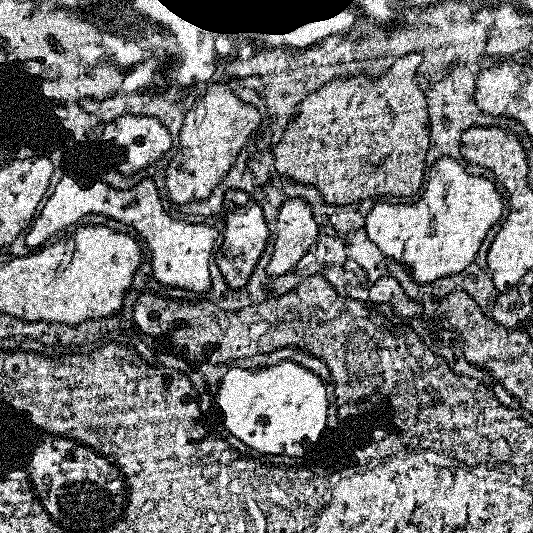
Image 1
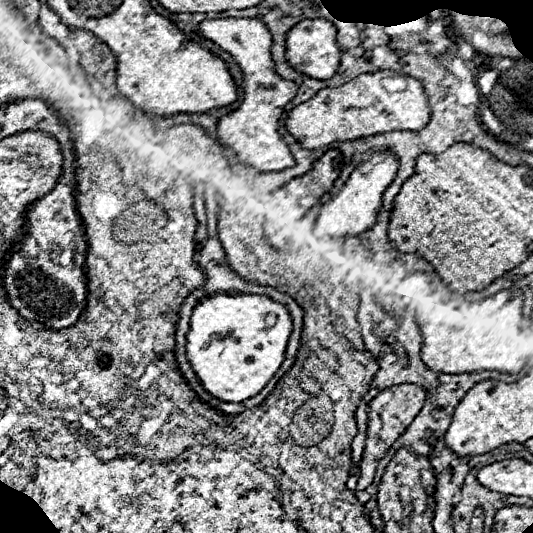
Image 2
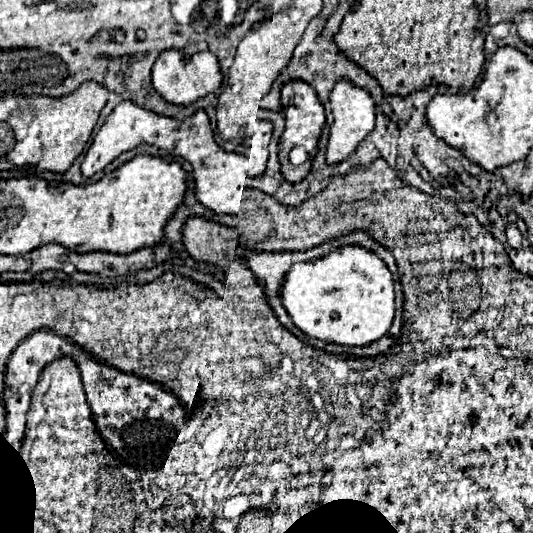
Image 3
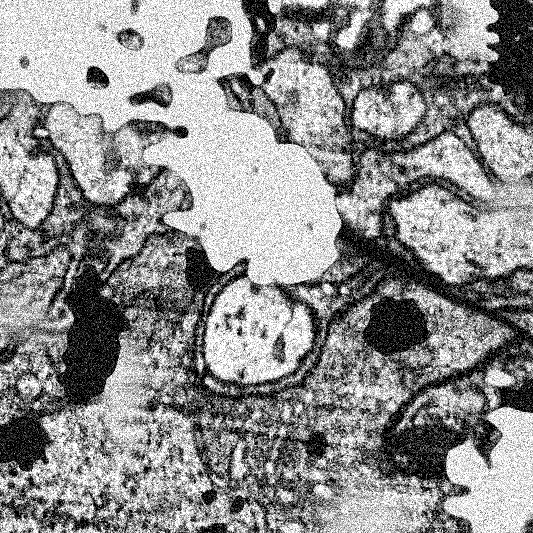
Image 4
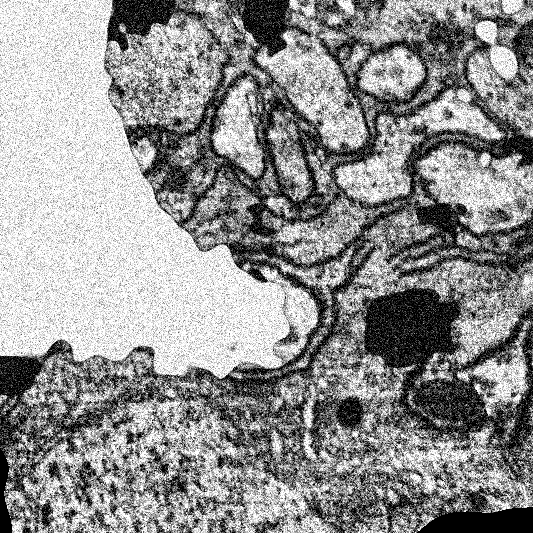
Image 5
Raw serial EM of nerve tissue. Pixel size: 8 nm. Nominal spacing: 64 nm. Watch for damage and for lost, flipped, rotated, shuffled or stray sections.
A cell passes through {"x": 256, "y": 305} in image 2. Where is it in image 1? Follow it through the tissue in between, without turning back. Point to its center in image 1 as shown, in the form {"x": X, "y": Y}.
{"x": 283, "y": 411}

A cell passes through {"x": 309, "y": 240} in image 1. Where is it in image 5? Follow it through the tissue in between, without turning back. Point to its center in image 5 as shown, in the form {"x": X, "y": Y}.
{"x": 234, "y": 135}

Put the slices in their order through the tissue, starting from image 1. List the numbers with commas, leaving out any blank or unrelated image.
1, 3, 4, 5, 2

